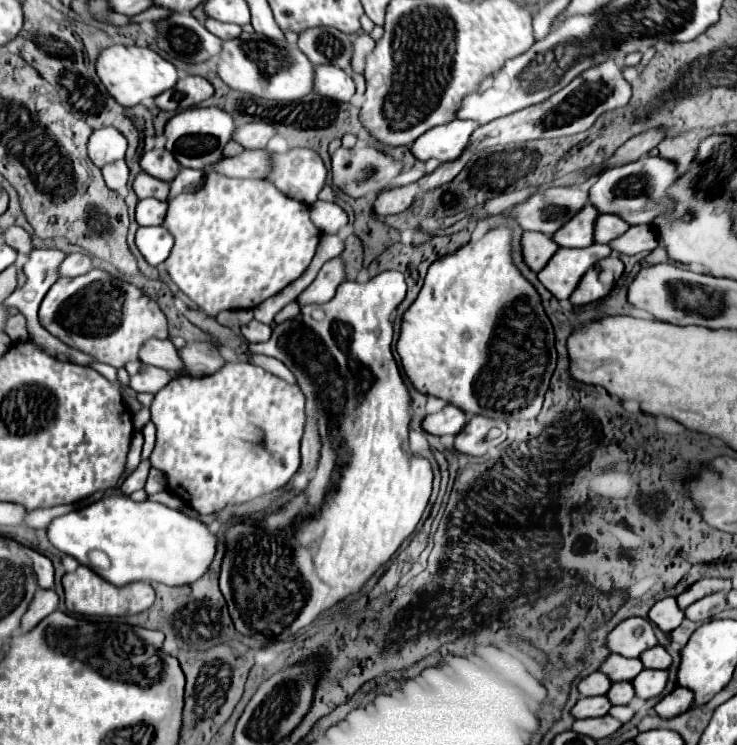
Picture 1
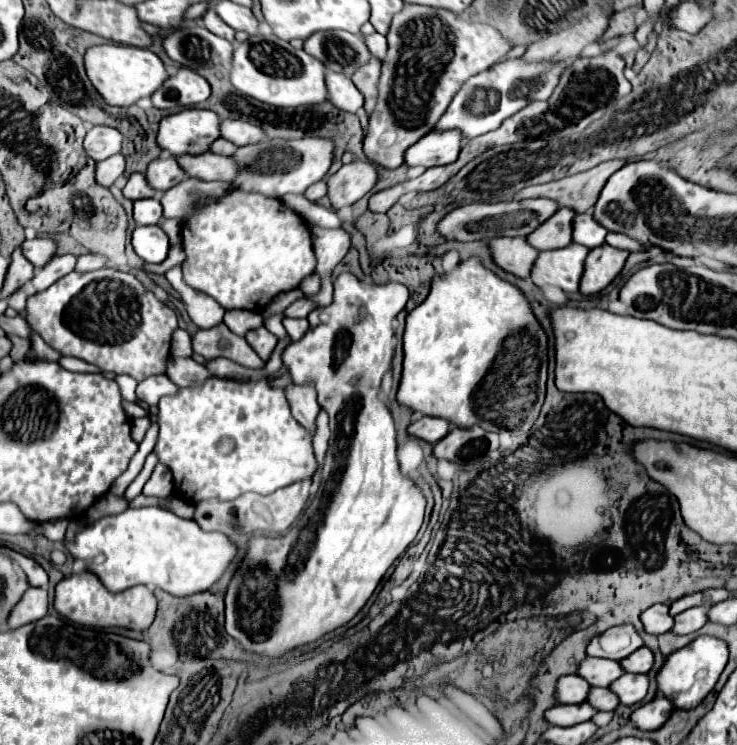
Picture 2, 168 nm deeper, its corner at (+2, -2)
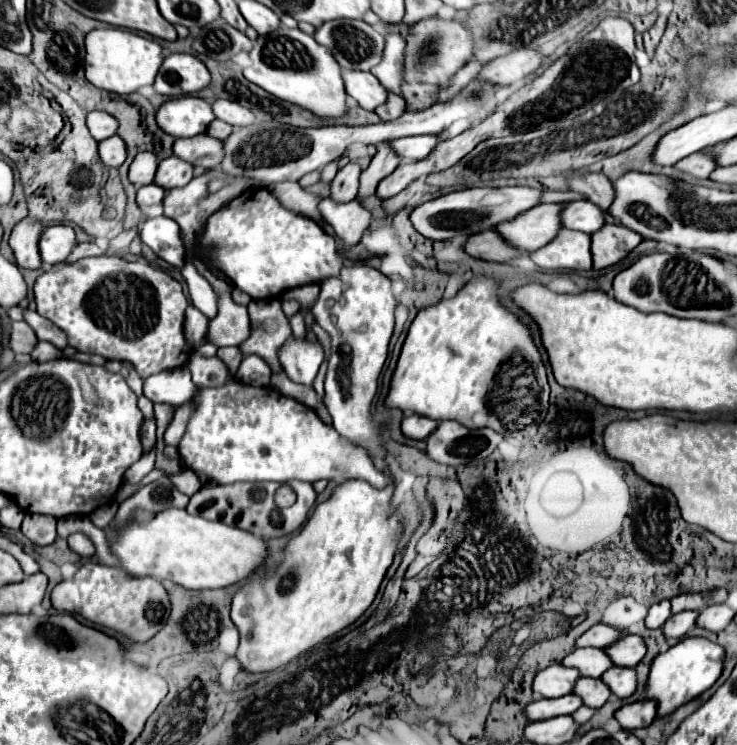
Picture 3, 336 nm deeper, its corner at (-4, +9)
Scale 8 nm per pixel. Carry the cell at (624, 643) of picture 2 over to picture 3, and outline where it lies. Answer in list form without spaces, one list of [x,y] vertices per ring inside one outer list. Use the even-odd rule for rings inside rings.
[[[599,623],[599,625],[593,625],[589,631],[585,631],[579,637],[577,647],[599,647],[599,649],[605,649],[605,647],[617,643],[623,635],[625,635],[625,631],[619,631],[615,627]]]

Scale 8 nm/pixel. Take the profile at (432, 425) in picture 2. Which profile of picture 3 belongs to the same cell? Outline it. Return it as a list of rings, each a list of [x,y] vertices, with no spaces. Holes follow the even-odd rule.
[[[413,413],[413,415],[409,415],[409,417],[403,419],[401,429],[411,439],[427,439],[437,429],[437,425],[439,425],[439,421]]]

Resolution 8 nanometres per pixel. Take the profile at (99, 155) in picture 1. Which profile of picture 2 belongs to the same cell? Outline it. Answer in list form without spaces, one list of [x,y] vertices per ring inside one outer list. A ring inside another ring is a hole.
[[[93,126],[85,136],[85,152],[93,160],[105,160],[107,156],[113,156],[121,152],[121,132],[109,126]]]

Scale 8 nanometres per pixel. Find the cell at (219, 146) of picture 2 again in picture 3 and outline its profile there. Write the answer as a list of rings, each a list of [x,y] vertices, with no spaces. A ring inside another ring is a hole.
[[[215,119],[215,121],[207,127],[207,135],[209,135],[209,137],[215,137],[215,139],[219,139],[219,141],[225,141],[225,139],[231,135],[231,131],[233,131],[233,127],[231,127],[229,123],[219,121],[219,119]]]

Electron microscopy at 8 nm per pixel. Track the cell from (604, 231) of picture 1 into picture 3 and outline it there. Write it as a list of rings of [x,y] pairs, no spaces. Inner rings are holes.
[[[569,201],[563,209],[563,227],[593,235],[605,225],[605,213],[591,201]]]

